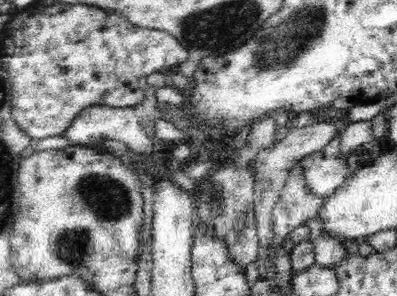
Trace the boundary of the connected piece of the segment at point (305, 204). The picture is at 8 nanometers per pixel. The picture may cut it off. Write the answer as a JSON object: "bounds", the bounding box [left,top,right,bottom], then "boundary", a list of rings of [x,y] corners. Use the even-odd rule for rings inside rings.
{"bounds":[272,163,323,248],"boundary":[[[296,163],[290,170],[285,186],[272,208],[275,233],[272,244],[281,248],[290,233],[316,215],[323,202],[323,198],[318,198],[308,191],[302,164]]]}

